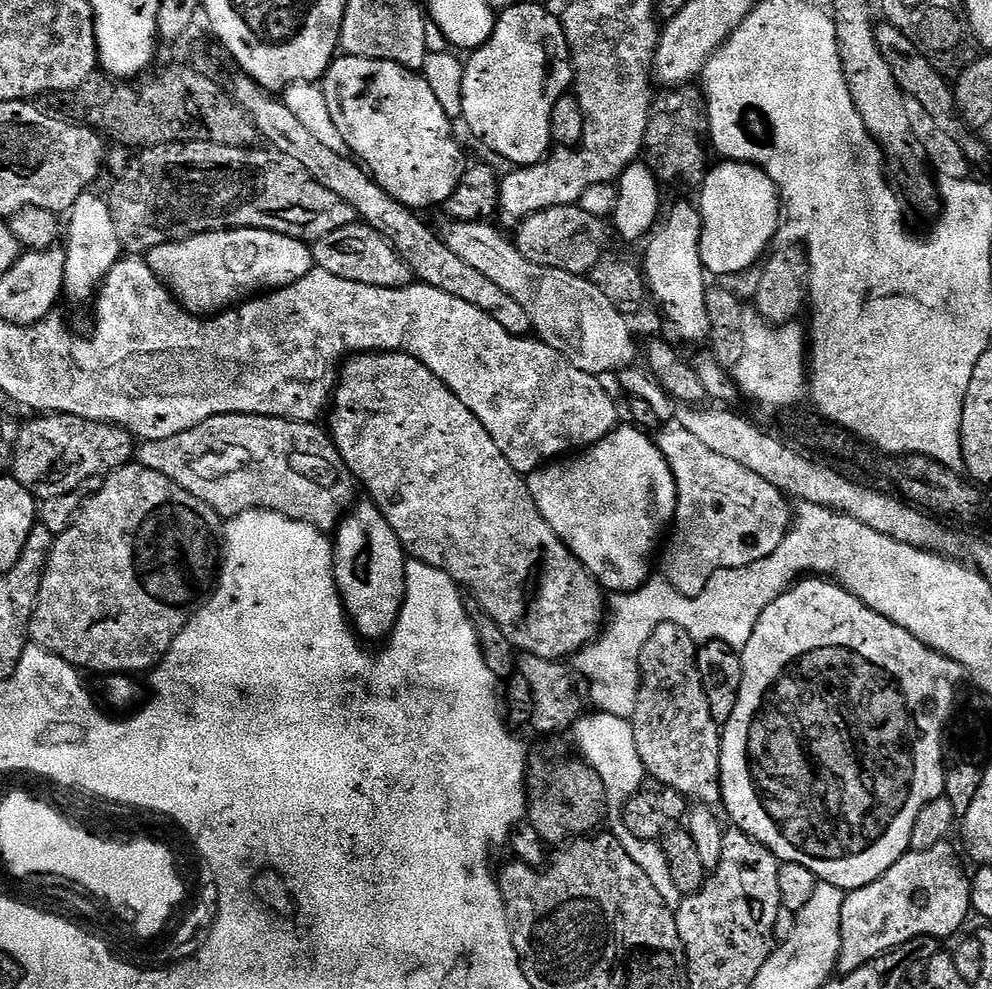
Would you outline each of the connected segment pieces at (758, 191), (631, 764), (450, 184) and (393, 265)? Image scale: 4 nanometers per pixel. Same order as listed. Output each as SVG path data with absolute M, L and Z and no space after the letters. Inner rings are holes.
M743 160L719 163L709 167L704 183L698 189L698 207L704 223L700 257L709 277L736 276L756 263L757 267L769 251L768 243L782 228L782 205L775 182L755 164L746 164Z
M593 711L585 715L574 729L576 744L580 747L579 755L585 764L589 764L602 778L608 793L620 788L621 797L633 796L646 779L642 758L638 758L638 745L634 743L634 730L631 720L614 718L614 714ZM592 715L592 716L591 716Z
M340 54L322 78L322 87L326 106L330 106L330 115L342 138L346 138L349 153L367 169L378 186L390 194L390 198L413 210L447 205L454 190L458 190L458 182L462 182L466 161L459 142L452 137L453 117L442 110L434 90L430 90L430 82L426 82L420 72L412 72L389 60Z
M357 222L350 226L342 226L342 230L334 230L334 234L326 234L311 245L312 259L315 267L322 272L329 272L338 278L346 278L346 282L358 282L362 286L378 286L379 288L405 288L413 283L414 277L410 266L396 253L394 246L382 234L378 234L369 224Z

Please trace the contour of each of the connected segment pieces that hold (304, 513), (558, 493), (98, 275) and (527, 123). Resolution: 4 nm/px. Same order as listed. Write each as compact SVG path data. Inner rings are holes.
M211 416L206 418L206 422L182 434L174 434L174 438L143 441L135 449L134 456L142 466L170 478L170 482L206 502L206 506L214 509L221 518L240 516L254 508L263 508L266 512L280 512L286 518L300 520L320 532L332 534L357 499L358 484L342 454L338 454L331 435L320 427L319 423L303 424L273 416Z
M617 426L609 436L592 447L583 449L582 454L569 455L563 461L564 465L552 462L526 476L530 494L542 518L546 518L550 530L554 530L557 538L576 555L578 562L586 566L586 570L601 588L612 594L637 592L653 575L652 555L655 554L656 547L658 552L670 525L676 519L674 474L659 443L653 437L651 440L647 431L631 427Z
M95 191L83 192L74 202L66 220L66 266L64 267L65 297L73 296L76 300L91 301L110 270L122 259L122 249L110 206L102 195L95 196Z
M517 2L514 6L503 9L497 15L496 29L492 32L492 37L484 41L484 44L475 49L471 53L472 57L467 57L464 65L464 73L462 74L462 123L489 148L496 156L501 156L504 160L509 160L509 165L523 166L525 164L536 164L539 160L543 160L549 155L550 149L553 147L552 135L550 134L550 118L554 106L562 97L569 95L570 89L573 87L576 71L572 69L572 48L568 45L566 38L566 30L564 29L563 19L554 14L550 14L550 10L543 4L524 4Z

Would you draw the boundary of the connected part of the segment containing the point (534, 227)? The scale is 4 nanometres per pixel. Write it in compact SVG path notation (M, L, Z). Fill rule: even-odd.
M574 204L554 206L521 220L515 229L516 249L530 262L554 270L566 270L575 276L591 273L592 267L605 259L610 228L601 217L586 214ZM606 224L606 225L604 225Z

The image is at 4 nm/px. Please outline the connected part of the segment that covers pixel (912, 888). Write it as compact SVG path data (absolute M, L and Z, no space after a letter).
M945 842L925 852L909 850L886 874L845 895L838 965L841 973L858 970L919 936L945 938L963 926L964 919L972 912L972 881L950 845Z

